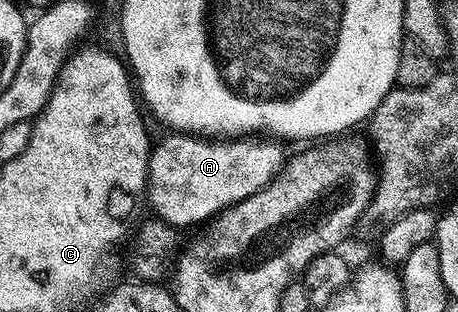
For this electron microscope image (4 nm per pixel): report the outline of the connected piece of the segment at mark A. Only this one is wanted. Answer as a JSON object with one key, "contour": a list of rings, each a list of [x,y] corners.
{"contour":[[[167,134],[151,149],[151,166],[147,171],[149,208],[164,224],[180,230],[186,224],[210,221],[224,208],[257,194],[285,168],[283,148],[278,139],[254,140],[251,134],[242,138],[200,138],[195,134]]]}

